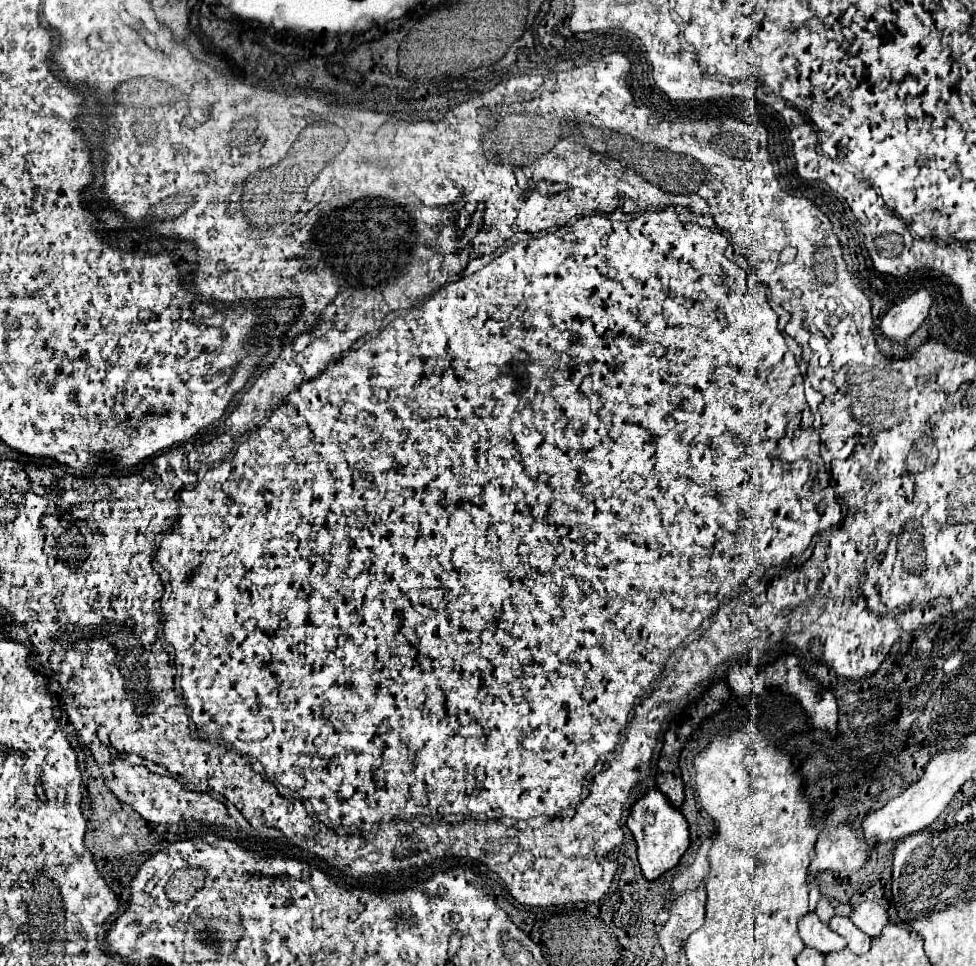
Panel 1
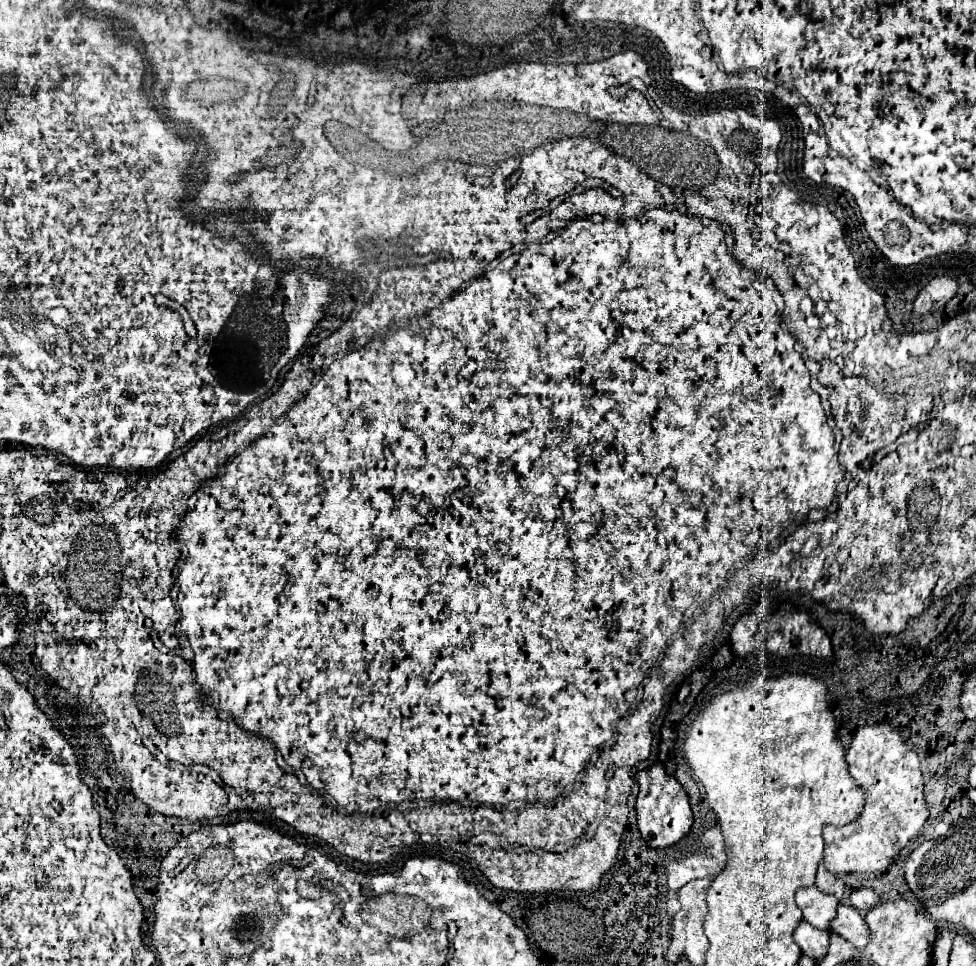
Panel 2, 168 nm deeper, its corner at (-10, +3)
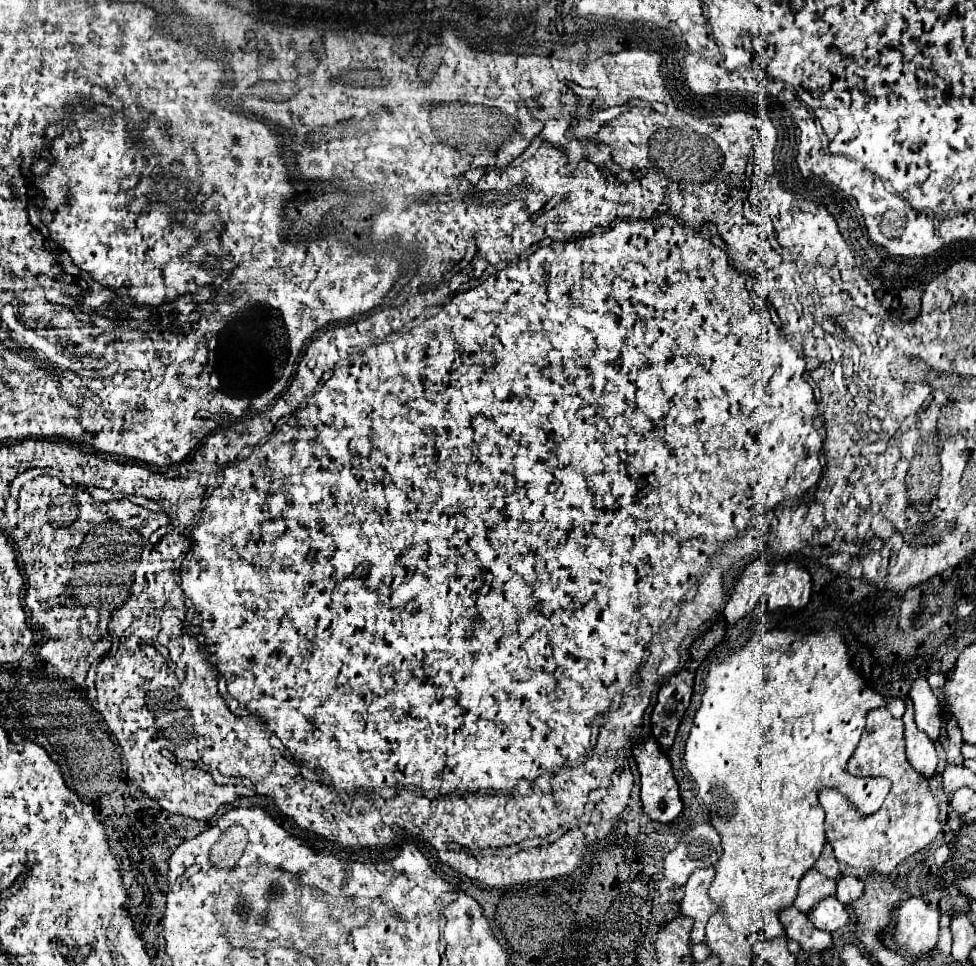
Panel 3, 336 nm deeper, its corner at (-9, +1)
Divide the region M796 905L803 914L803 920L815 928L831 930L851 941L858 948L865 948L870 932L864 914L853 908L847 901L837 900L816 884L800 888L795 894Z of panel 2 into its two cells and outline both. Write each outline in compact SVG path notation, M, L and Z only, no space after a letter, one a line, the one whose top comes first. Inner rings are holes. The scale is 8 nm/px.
M816 884L800 888L795 894L796 905L803 914L803 920L815 928L829 930L829 921L836 917L836 909L842 902L832 893L827 893Z
M847 901L838 905L836 917L829 921L829 929L851 941L858 948L865 948L870 940L864 914L853 908Z

